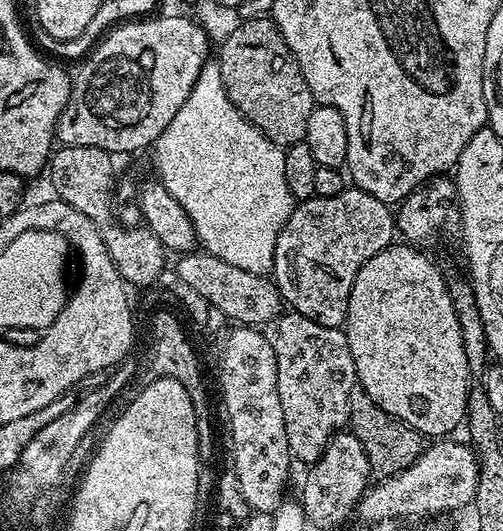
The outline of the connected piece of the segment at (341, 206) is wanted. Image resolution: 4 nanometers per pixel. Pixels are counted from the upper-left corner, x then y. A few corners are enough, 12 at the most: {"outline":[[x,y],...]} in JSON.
{"outline":[[355,186],[293,207],[272,272],[281,301],[348,319],[358,270],[394,240]]}

